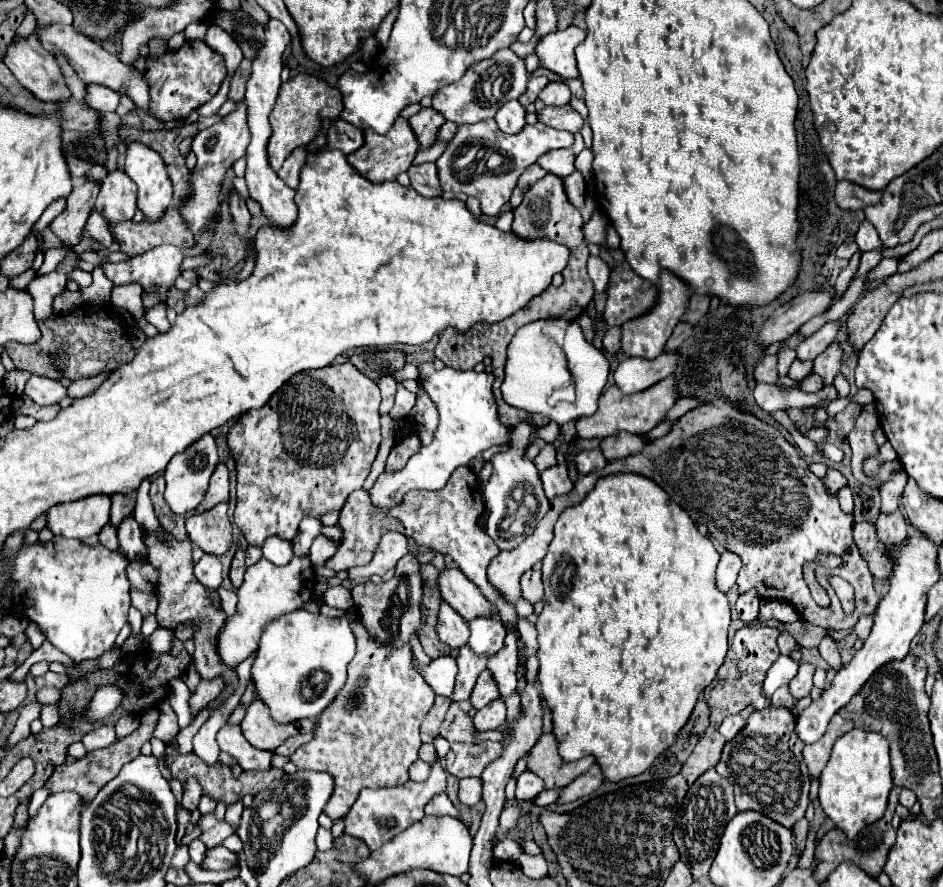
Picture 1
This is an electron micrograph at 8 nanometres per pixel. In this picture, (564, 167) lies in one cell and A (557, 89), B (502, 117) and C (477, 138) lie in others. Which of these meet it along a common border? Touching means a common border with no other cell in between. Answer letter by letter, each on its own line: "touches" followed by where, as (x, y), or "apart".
A: apart
B: apart
C: touches (551, 151)

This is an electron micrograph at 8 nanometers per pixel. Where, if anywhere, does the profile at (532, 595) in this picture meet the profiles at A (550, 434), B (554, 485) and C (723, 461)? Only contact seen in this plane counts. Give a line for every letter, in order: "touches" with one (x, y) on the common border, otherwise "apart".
A: apart
B: apart
C: touches (521, 577)

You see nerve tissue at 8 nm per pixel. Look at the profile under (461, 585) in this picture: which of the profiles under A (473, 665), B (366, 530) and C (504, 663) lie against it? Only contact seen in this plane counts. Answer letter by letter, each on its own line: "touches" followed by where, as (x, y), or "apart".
A: apart
B: touches (476, 586)
C: apart

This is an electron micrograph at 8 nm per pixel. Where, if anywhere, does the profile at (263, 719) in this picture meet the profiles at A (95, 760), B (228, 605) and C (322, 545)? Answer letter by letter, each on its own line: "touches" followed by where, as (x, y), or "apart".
A: apart
B: apart
C: apart

